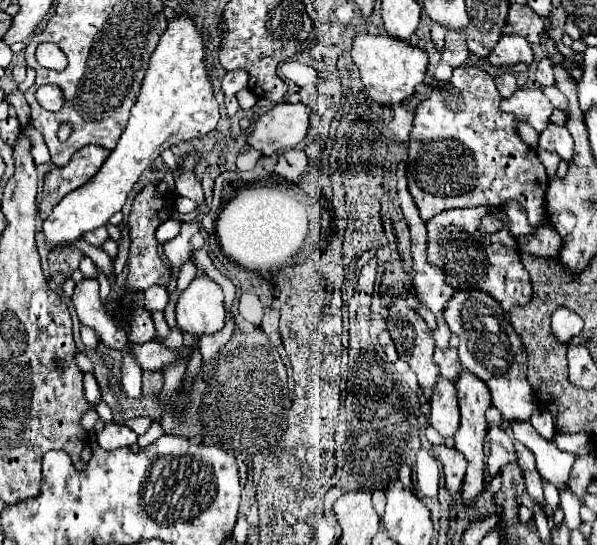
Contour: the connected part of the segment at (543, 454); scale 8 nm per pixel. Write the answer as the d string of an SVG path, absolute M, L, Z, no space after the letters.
M512 423L512 435L534 453L536 471L546 483L552 483L558 489L566 487L572 465L578 459L576 453L560 451L552 441L542 439L528 423Z

